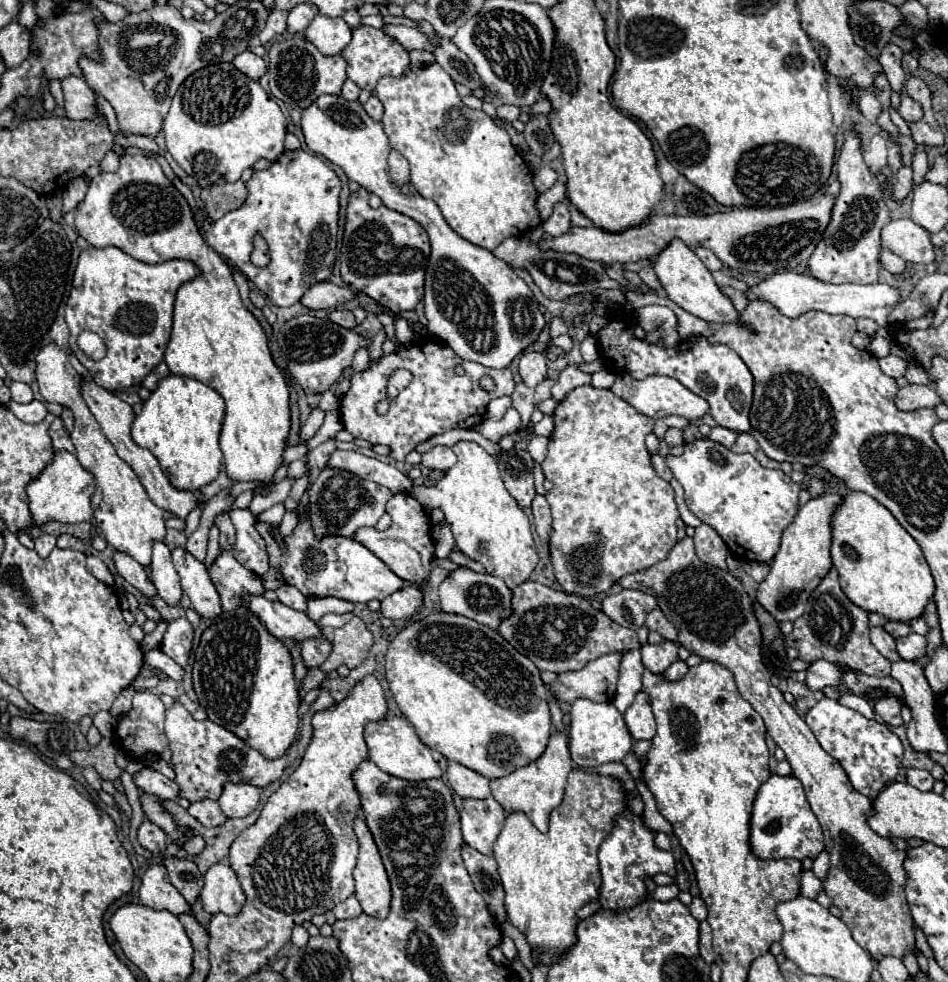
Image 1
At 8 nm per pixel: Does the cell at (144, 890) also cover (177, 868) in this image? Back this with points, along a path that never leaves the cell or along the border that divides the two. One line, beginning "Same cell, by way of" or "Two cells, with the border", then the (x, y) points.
Two cells, with the border (162, 863), (167, 868), (171, 885), (183, 895), (185, 901), (192, 907)

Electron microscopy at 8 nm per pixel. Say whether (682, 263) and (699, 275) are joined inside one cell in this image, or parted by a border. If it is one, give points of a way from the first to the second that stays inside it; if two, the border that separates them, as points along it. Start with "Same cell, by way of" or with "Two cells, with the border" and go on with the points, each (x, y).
Same cell, by way of (689, 271)

